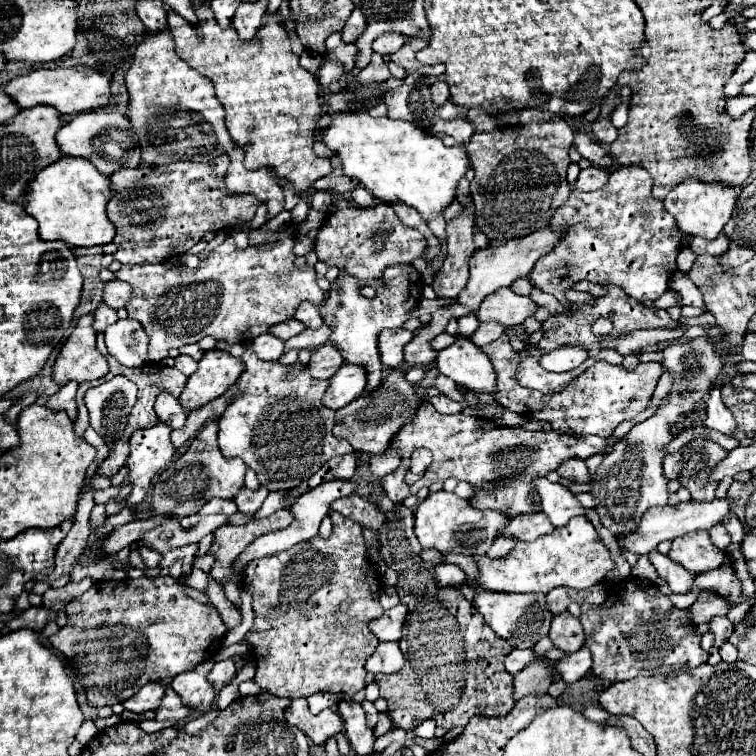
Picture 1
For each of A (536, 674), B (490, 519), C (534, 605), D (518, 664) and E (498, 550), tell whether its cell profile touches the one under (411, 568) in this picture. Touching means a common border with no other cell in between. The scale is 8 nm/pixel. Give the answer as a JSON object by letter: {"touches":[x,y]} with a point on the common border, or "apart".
{"A":{"touches":[513,690]},"B":{"touches":[414,531]},"C":{"touches":[491,627]},"D":{"touches":[504,666]},"E":"apart"}

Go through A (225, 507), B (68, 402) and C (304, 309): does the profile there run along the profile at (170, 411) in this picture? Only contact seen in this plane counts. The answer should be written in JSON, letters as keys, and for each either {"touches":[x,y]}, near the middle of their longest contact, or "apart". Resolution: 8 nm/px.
{"A":"apart","B":"apart","C":"apart"}

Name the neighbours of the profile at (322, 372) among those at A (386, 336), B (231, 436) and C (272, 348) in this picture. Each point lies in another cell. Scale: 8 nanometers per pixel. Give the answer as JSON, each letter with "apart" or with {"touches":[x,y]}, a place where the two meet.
{"A":"apart","B":{"touches":[313,377]},"C":"apart"}

